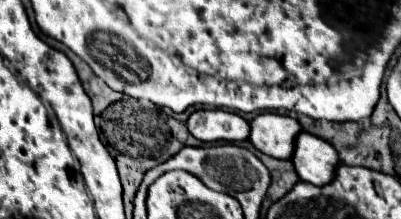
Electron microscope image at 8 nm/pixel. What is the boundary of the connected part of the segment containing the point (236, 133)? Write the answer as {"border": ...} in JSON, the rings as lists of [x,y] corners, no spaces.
{"border":[[[198,110],[188,118],[188,130],[200,142],[240,142],[250,136],[250,124],[226,110]]]}

